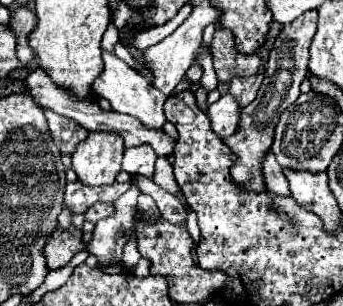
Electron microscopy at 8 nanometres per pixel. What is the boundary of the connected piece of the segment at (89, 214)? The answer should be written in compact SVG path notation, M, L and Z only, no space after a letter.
M95 203L95 205L91 205L91 207L85 211L85 219L91 221L91 223L97 223L97 221L107 219L107 217L111 217L111 215L115 215L113 203Z

